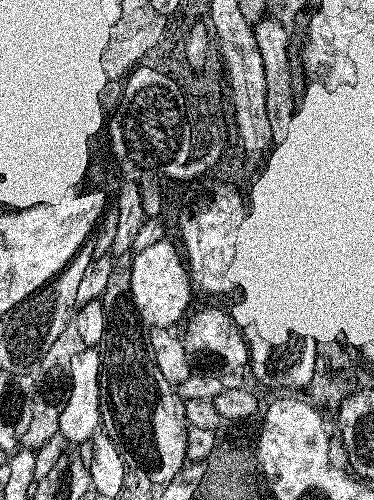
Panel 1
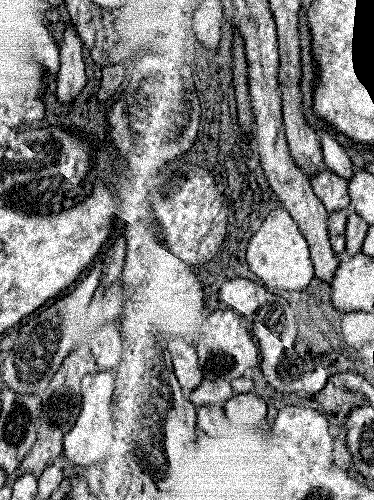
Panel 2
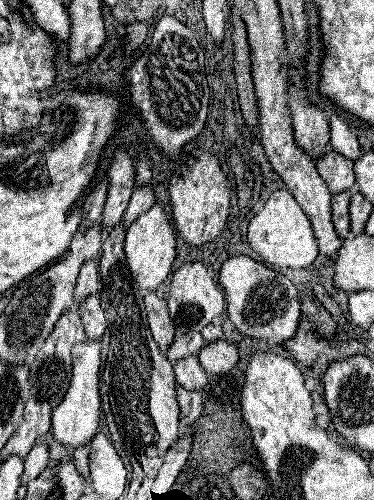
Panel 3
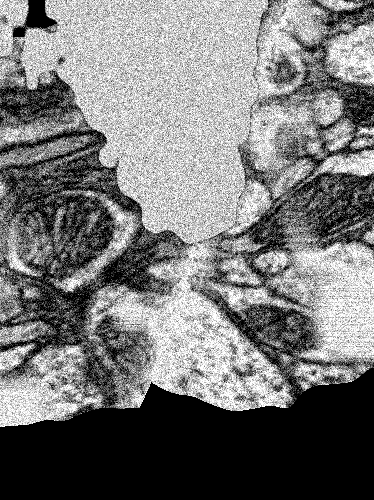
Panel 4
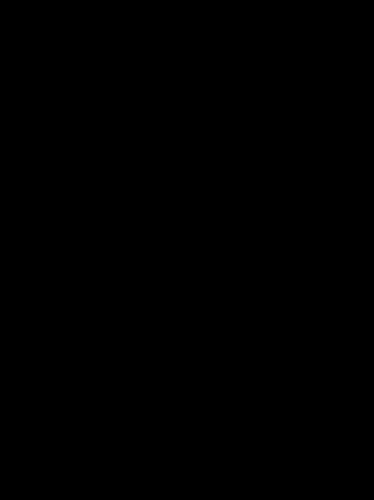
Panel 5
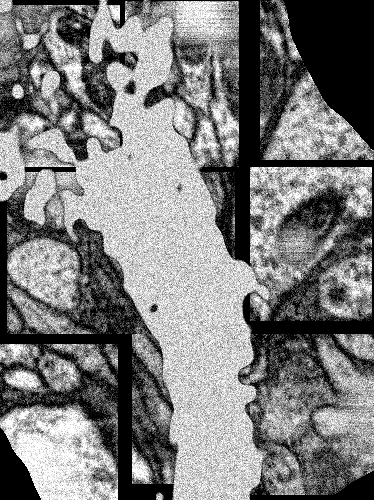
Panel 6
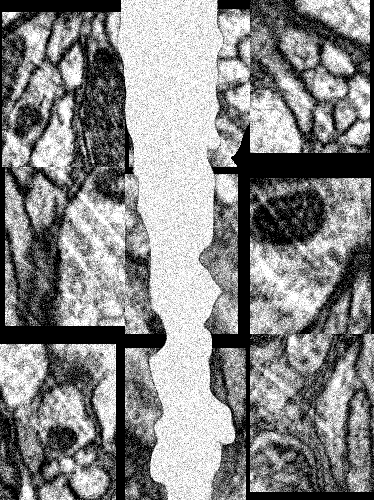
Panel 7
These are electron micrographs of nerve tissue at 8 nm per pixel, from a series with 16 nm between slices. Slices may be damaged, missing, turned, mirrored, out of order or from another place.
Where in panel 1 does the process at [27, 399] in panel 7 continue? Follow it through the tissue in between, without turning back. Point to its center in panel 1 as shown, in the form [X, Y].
[160, 285]

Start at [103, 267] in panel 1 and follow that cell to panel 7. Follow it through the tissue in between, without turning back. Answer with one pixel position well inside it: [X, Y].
[67, 30]

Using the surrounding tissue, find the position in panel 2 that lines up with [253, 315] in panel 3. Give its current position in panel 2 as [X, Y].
[287, 370]

